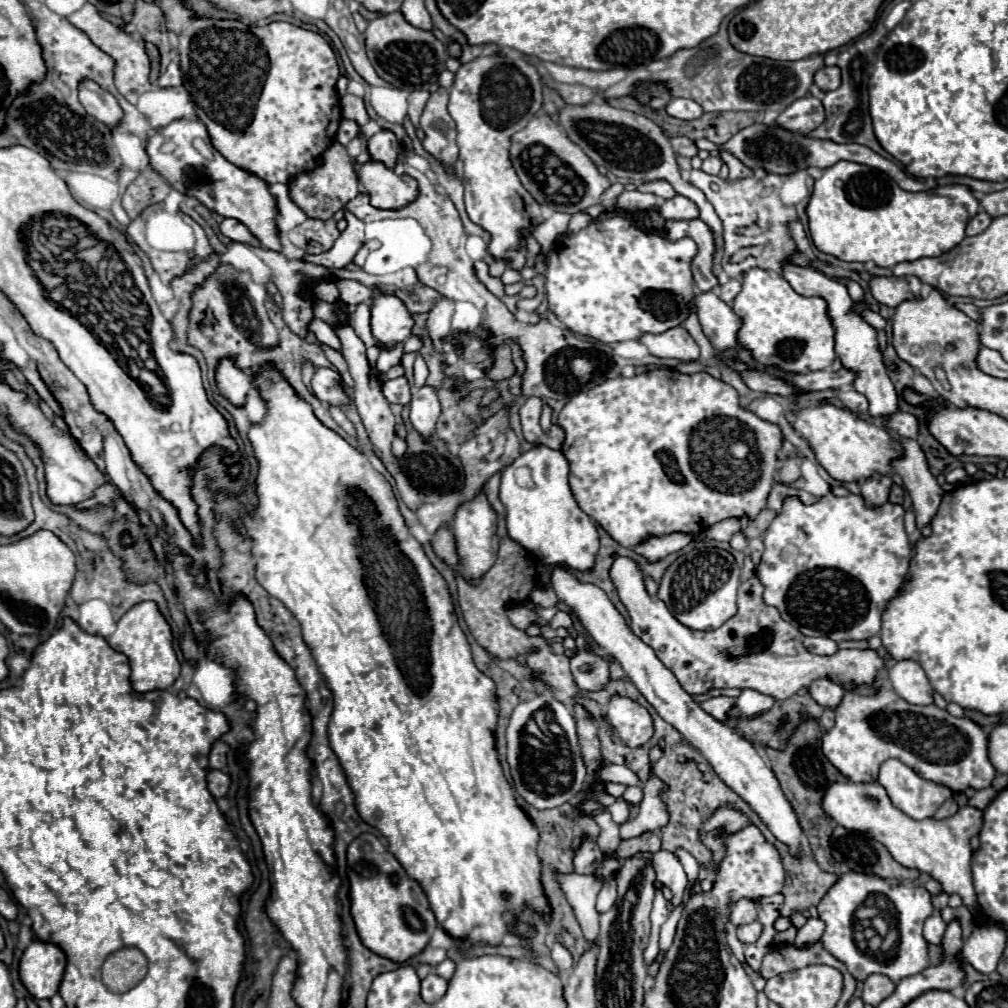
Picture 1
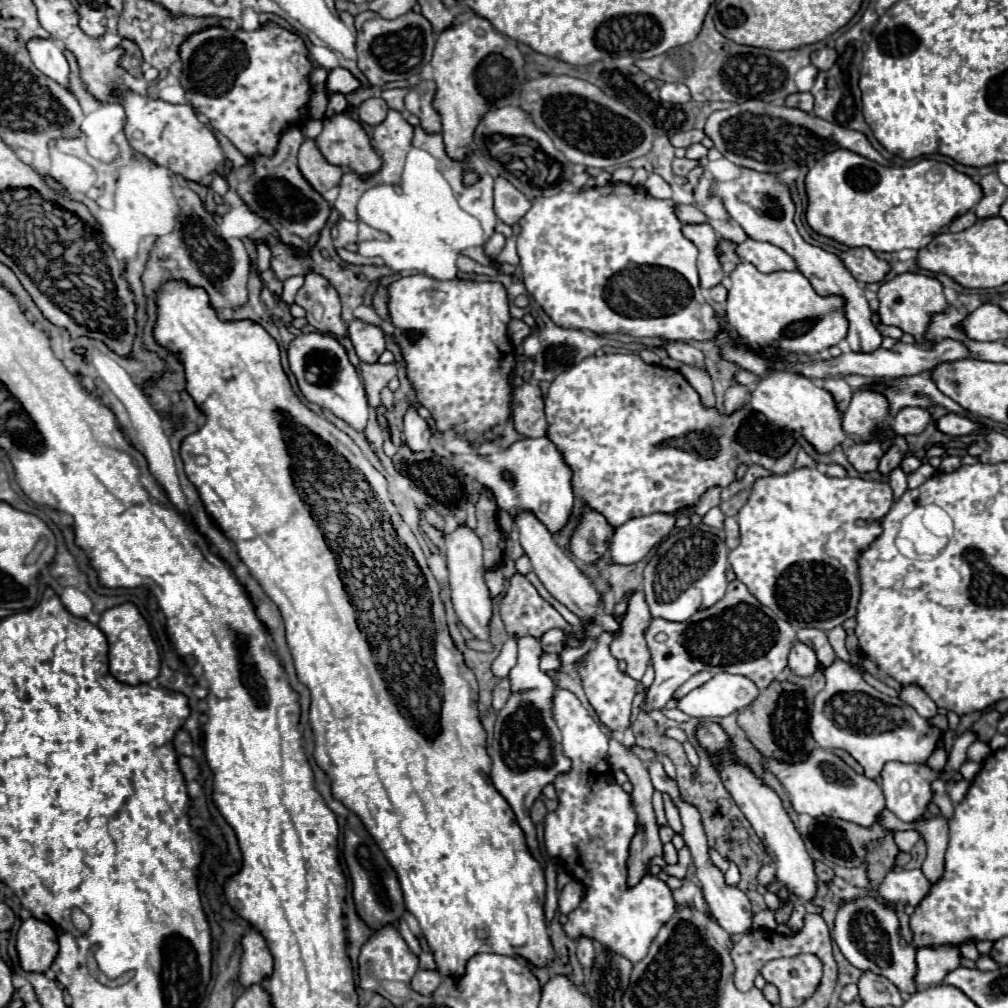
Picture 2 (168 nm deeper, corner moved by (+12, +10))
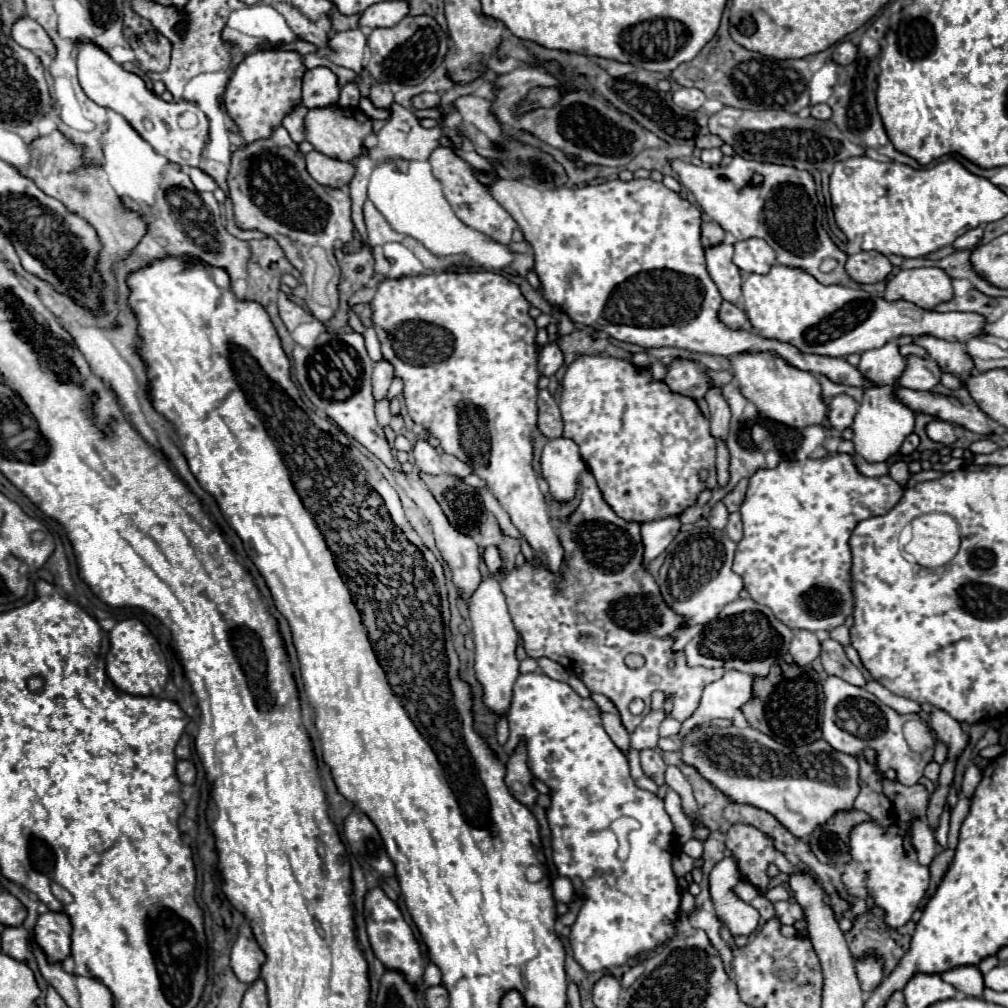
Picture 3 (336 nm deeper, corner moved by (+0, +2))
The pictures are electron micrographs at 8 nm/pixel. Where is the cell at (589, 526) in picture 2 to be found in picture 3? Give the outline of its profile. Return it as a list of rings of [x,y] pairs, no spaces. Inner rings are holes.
[[[588,469],[580,473],[580,491],[582,499],[576,511],[568,519],[558,521],[556,535],[564,549],[560,571],[552,573],[548,569],[542,569],[538,555],[534,555],[534,561],[526,561],[522,567],[514,565],[514,569],[504,579],[500,579],[512,623],[522,635],[524,649],[530,657],[548,657],[552,661],[558,661],[560,665],[570,669],[592,693],[602,693],[612,699],[628,731],[634,731],[642,717],[650,713],[650,695],[654,691],[662,691],[666,699],[674,699],[676,719],[686,721],[696,711],[702,689],[708,683],[720,679],[724,669],[690,667],[686,665],[684,651],[672,651],[672,643],[678,637],[678,631],[684,627],[686,619],[666,605],[656,579],[650,575],[648,565],[642,561],[644,545],[640,537],[640,523],[626,521],[610,509],[610,505],[602,499],[594,475]],[[628,653],[642,655],[644,665],[640,669],[628,669],[624,665],[624,655]],[[636,697],[646,703],[644,713],[638,717],[628,711],[630,701]]]

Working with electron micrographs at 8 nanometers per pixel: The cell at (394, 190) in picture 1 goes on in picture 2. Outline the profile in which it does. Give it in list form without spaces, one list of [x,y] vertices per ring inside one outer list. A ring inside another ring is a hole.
[[[346,113],[324,119],[324,129],[316,137],[316,143],[328,163],[354,169],[362,177],[370,177],[370,173],[382,169],[382,159],[370,145],[364,127],[346,117]]]

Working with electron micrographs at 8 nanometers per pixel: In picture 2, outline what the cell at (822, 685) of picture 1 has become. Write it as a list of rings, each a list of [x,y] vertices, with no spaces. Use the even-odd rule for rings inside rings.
[[[796,641],[790,657],[788,657],[788,667],[798,675],[798,677],[812,677],[818,669],[818,659],[814,655],[814,651],[810,647],[806,647],[804,643]]]

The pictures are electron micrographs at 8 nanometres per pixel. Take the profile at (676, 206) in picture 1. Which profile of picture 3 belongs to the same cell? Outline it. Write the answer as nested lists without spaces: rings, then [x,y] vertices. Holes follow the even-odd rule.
[[[702,223],[702,245],[704,249],[720,245],[724,241],[724,229],[718,223]]]

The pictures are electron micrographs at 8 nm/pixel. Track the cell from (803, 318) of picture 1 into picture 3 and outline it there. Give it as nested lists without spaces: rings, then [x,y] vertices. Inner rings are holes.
[[[772,265],[766,275],[748,275],[742,283],[742,307],[748,321],[762,337],[790,343],[804,353],[846,357],[850,353],[864,353],[874,347],[882,347],[892,339],[904,335],[920,337],[932,335],[944,341],[960,341],[976,337],[984,331],[984,317],[978,313],[936,313],[920,309],[910,301],[886,301],[874,297],[864,289],[822,285],[810,273],[798,267]]]

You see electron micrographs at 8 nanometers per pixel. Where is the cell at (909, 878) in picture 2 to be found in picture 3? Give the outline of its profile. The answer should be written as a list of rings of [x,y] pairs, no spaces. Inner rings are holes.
[[[858,755],[858,785],[860,793],[854,807],[868,813],[870,821],[864,821],[850,829],[850,855],[852,861],[842,865],[842,883],[854,897],[872,897],[878,907],[884,909],[884,923],[888,927],[902,927],[912,919],[920,899],[924,897],[930,881],[930,871],[916,861],[912,847],[912,821],[926,815],[928,791],[924,785],[902,785],[898,779],[886,779],[876,763]]]

